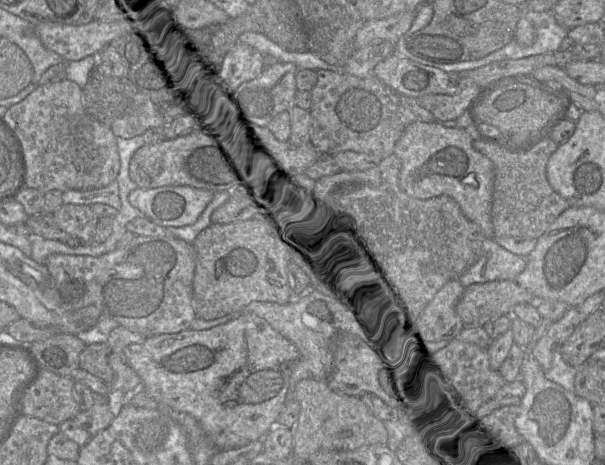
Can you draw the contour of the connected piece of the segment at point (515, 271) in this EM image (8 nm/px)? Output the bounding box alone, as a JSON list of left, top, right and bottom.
[458,239,526,289]

